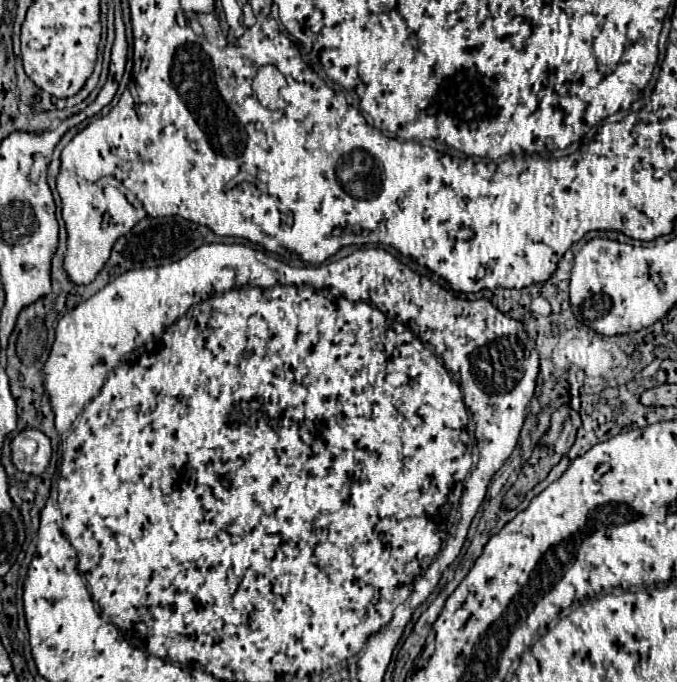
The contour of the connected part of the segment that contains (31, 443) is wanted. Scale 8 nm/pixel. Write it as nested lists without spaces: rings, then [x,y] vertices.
[[[24,429],[22,433],[18,433],[12,439],[10,449],[14,467],[28,475],[44,473],[52,455],[50,439],[38,429]]]

